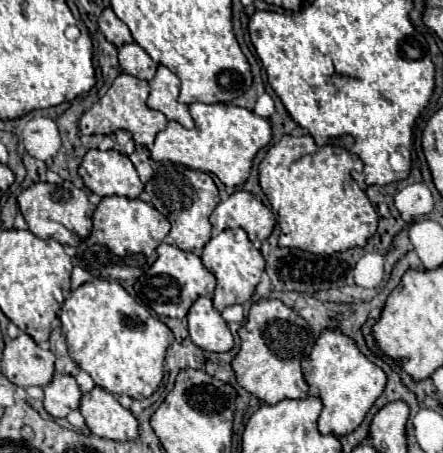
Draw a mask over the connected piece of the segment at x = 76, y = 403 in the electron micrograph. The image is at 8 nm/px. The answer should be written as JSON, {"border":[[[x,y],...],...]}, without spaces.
{"border":[[[56,373],[52,383],[44,387],[44,407],[52,417],[66,417],[80,407],[82,391],[72,375]]]}

